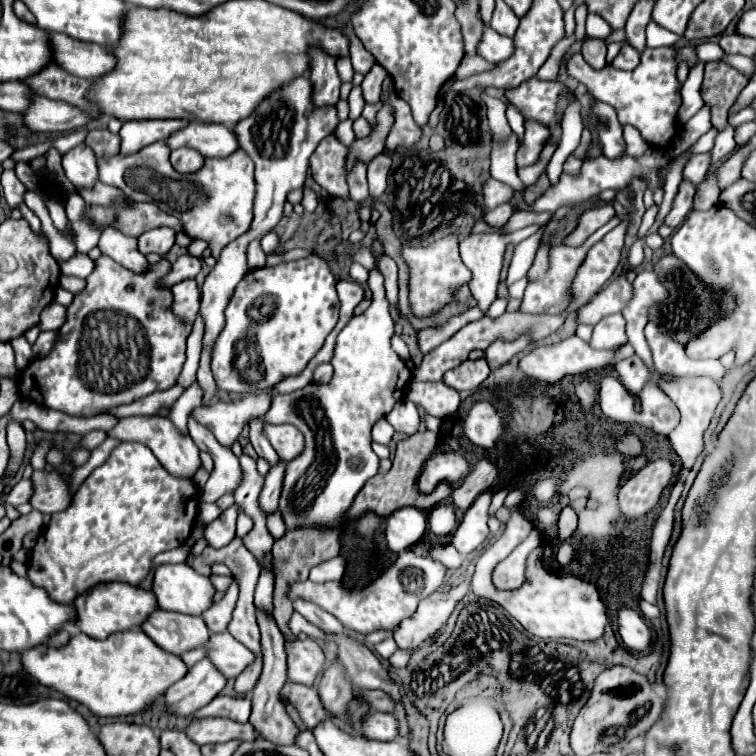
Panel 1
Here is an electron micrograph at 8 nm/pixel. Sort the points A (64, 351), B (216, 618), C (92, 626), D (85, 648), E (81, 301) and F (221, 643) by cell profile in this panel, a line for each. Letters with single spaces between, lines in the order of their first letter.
A E
B
C
D
F

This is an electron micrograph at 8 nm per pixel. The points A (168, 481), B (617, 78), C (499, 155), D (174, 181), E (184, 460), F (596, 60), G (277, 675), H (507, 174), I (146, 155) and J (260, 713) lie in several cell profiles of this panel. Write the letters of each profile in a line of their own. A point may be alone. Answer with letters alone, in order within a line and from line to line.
A
B
C H
D I
E
F
G J

